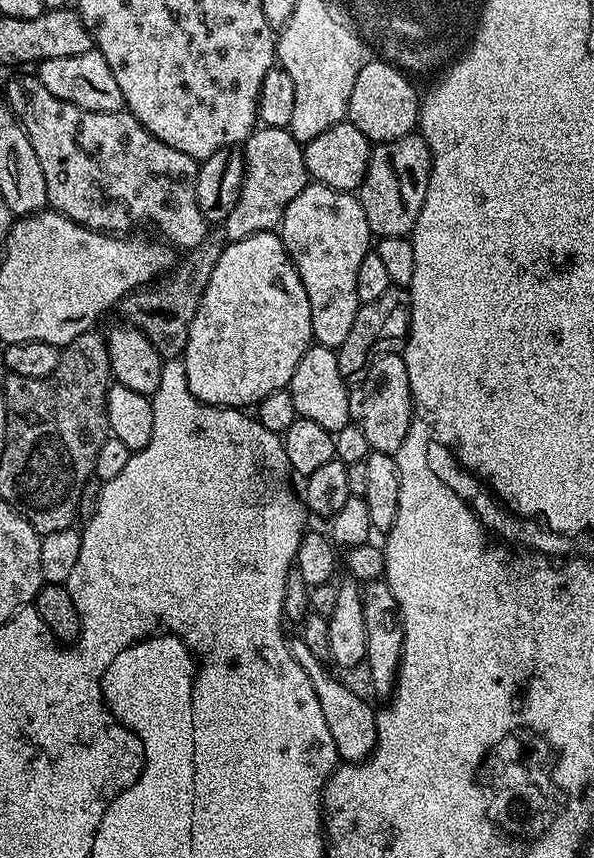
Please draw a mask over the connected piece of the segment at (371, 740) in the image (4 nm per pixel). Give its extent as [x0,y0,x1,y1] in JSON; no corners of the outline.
[288,638,376,762]

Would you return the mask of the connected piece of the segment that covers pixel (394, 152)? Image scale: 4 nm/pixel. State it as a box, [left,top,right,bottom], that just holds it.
[358,134,432,237]

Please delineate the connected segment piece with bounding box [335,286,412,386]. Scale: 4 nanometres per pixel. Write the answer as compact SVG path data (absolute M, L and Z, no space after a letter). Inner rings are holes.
M390 287L386 290L386 294L382 294L382 298L374 298L374 302L361 304L354 318L354 326L350 326L350 334L346 337L346 342L342 342L342 346L335 349L338 370L342 370L342 378L349 386L364 381L364 376L373 360L384 356L387 352L403 349L411 324L412 294L408 288Z

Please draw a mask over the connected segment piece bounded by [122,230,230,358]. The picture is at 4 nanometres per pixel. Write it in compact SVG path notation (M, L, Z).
M209 231L208 236L198 242L198 246L187 249L179 257L175 267L161 276L155 286L138 288L124 297L123 319L132 327L142 330L142 334L146 334L146 338L154 346L154 350L158 350L160 357L183 357L184 347L190 338L190 326L194 322L194 314L198 314L202 294L210 282L210 274L214 274L214 266L218 266L218 258L222 258L229 243L223 231Z

